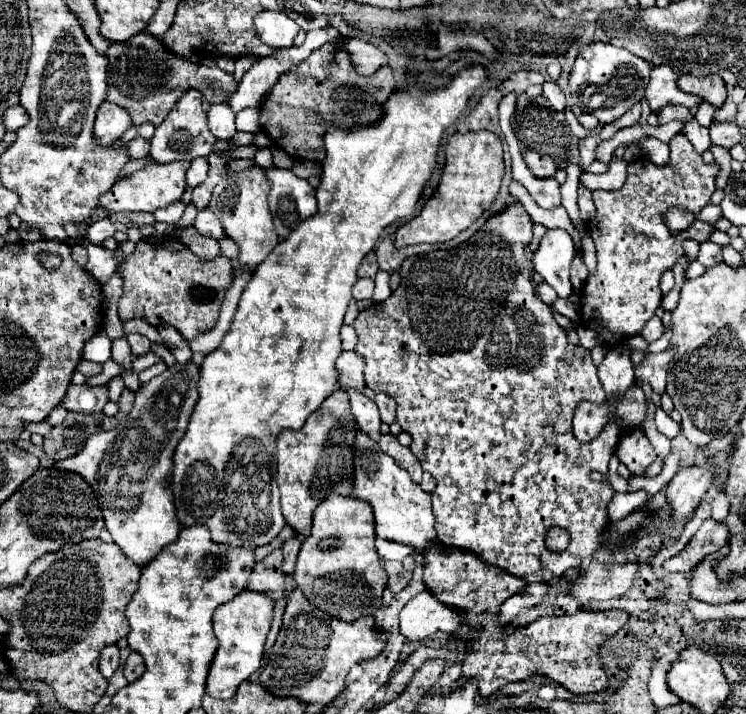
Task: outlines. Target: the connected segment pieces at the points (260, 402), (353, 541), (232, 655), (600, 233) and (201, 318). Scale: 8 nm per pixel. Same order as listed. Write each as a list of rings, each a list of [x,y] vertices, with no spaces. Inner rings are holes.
[[[472,66],[472,68],[464,68],[458,76],[452,78],[450,86],[446,86],[444,90],[438,92],[430,92],[430,90],[422,90],[418,88],[410,76],[408,76],[408,90],[402,92],[394,92],[386,106],[384,106],[384,116],[372,124],[372,126],[364,126],[364,128],[354,128],[352,132],[344,132],[338,126],[332,126],[326,136],[324,136],[324,144],[326,144],[326,160],[324,160],[324,168],[322,168],[322,178],[320,178],[320,186],[316,190],[316,198],[318,198],[318,212],[314,216],[310,216],[308,220],[304,220],[284,242],[280,242],[266,258],[266,262],[262,262],[262,266],[258,266],[254,270],[252,280],[246,284],[238,310],[232,318],[232,324],[222,340],[222,344],[204,356],[204,362],[200,366],[200,382],[198,382],[198,402],[194,406],[194,412],[190,416],[190,424],[186,428],[184,438],[180,440],[180,444],[174,450],[174,472],[172,472],[172,494],[174,494],[174,506],[176,506],[176,516],[178,522],[182,526],[194,526],[194,524],[206,524],[210,528],[212,540],[218,544],[226,544],[228,548],[234,546],[246,546],[248,550],[256,550],[260,546],[270,544],[280,530],[284,528],[284,516],[280,512],[280,494],[278,494],[278,486],[276,486],[276,438],[284,428],[290,430],[300,430],[306,422],[306,418],[318,410],[318,406],[322,406],[322,402],[326,400],[326,396],[330,396],[336,388],[338,388],[338,374],[334,368],[336,358],[342,354],[342,342],[340,342],[340,328],[342,328],[342,320],[346,314],[346,306],[350,302],[350,288],[354,286],[356,278],[356,270],[358,264],[362,262],[362,258],[374,248],[380,232],[390,226],[394,220],[398,218],[410,218],[414,216],[418,198],[422,194],[424,184],[430,180],[432,170],[436,166],[436,150],[440,144],[440,136],[442,132],[454,124],[454,120],[466,110],[466,104],[472,96],[472,92],[486,80],[486,70],[482,66]]]
[[[326,496],[314,510],[312,534],[298,554],[294,580],[308,600],[342,620],[374,616],[382,606],[386,572],[374,548],[374,512],[368,502],[352,496]]]
[[[242,590],[242,594],[238,594],[232,602],[222,604],[214,612],[212,624],[220,646],[212,660],[206,682],[206,692],[212,698],[232,698],[240,682],[248,680],[250,674],[260,668],[266,634],[272,624],[272,614],[274,614],[274,602],[268,596],[254,594],[250,590]]]
[[[676,134],[670,140],[670,162],[666,166],[636,160],[628,166],[628,178],[620,190],[592,192],[596,216],[590,220],[588,234],[596,246],[598,270],[584,286],[580,310],[582,324],[596,330],[604,346],[638,334],[654,316],[662,300],[660,278],[684,256],[682,242],[696,240],[702,244],[710,240],[710,234],[716,230],[712,224],[696,220],[690,230],[672,236],[662,222],[662,214],[670,206],[682,206],[698,214],[716,190],[718,172],[720,164],[706,164],[694,146],[682,134]]]
[[[172,236],[164,238],[162,248],[140,240],[136,252],[126,256],[122,264],[124,294],[118,300],[118,316],[120,320],[142,318],[152,326],[166,322],[186,340],[192,340],[218,322],[220,304],[232,284],[230,270],[232,262],[228,258],[202,260]]]

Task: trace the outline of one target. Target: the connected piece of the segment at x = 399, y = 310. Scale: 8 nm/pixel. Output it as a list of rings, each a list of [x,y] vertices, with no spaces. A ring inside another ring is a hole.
[[[512,202],[506,206],[502,212],[494,214],[488,218],[488,222],[474,234],[470,236],[464,244],[452,248],[452,250],[434,250],[428,254],[420,256],[410,256],[404,260],[400,268],[400,286],[398,290],[392,292],[392,296],[380,304],[372,304],[370,308],[362,310],[354,322],[354,330],[358,334],[358,344],[354,352],[364,358],[364,382],[370,390],[374,392],[386,392],[390,394],[396,404],[396,422],[402,426],[404,432],[412,436],[410,450],[416,454],[416,458],[422,464],[424,472],[430,472],[438,486],[432,492],[432,506],[434,506],[434,516],[436,516],[436,534],[438,540],[446,546],[454,546],[466,552],[476,554],[482,558],[482,562],[496,566],[512,576],[518,576],[526,582],[550,582],[554,578],[562,578],[566,570],[578,568],[584,558],[592,556],[598,548],[600,534],[608,526],[608,512],[606,506],[612,500],[614,490],[610,488],[608,482],[592,482],[590,474],[592,472],[608,472],[608,462],[612,458],[612,452],[616,450],[616,444],[620,440],[620,430],[616,424],[608,424],[602,434],[588,442],[580,444],[574,434],[572,434],[572,416],[574,408],[580,400],[592,400],[592,402],[604,402],[606,394],[602,390],[602,384],[596,376],[596,364],[592,362],[590,350],[582,346],[574,346],[568,342],[566,332],[558,326],[554,320],[554,314],[550,306],[542,302],[542,298],[536,292],[536,284],[532,280],[534,268],[532,268],[532,250],[530,250],[530,240],[532,240],[532,220],[524,206],[520,202]],[[560,526],[570,532],[572,540],[564,552],[550,552],[544,546],[544,536],[550,528]]]

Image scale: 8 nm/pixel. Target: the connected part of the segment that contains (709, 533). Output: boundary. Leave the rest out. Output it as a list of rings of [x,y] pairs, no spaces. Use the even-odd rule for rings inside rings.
[[[708,518],[702,528],[694,534],[694,538],[688,542],[688,546],[668,562],[664,562],[664,572],[690,572],[694,566],[698,566],[708,554],[716,552],[718,548],[726,546],[730,542],[730,532],[726,524],[720,524],[712,518]]]

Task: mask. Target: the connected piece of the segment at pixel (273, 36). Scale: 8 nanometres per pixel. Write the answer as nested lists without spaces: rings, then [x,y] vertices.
[[[264,10],[254,18],[258,38],[272,48],[290,48],[300,26],[288,18],[284,12]]]

